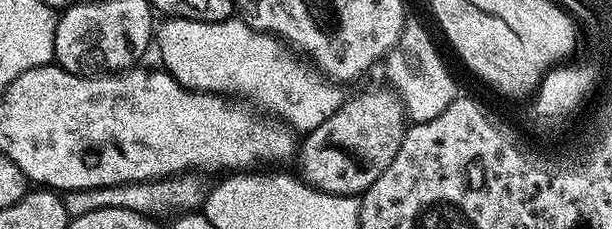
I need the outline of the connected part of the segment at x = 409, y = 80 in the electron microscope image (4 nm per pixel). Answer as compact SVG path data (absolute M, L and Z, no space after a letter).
M408 19L400 40L389 51L385 65L389 83L405 105L408 119L415 124L437 118L459 96L457 84L445 66L430 34L419 22Z

